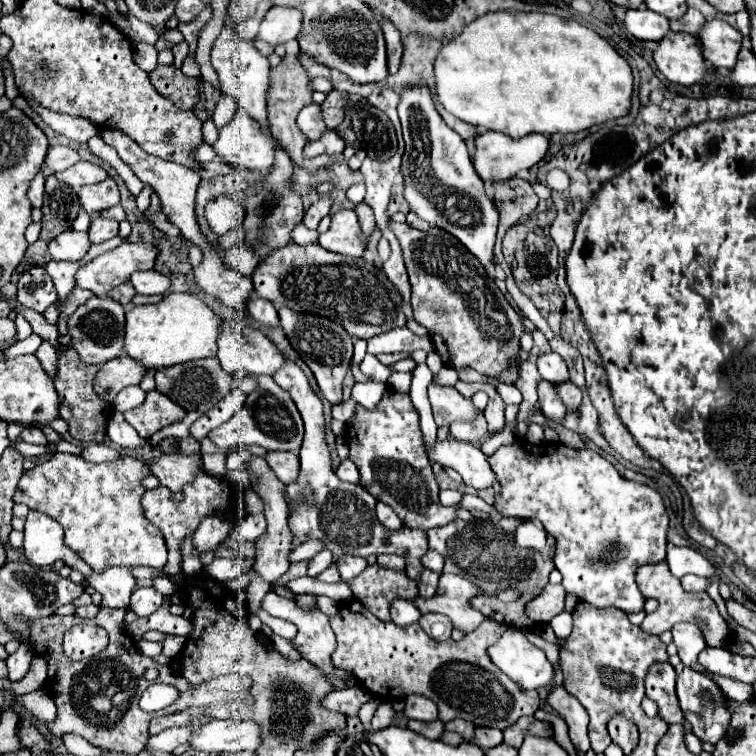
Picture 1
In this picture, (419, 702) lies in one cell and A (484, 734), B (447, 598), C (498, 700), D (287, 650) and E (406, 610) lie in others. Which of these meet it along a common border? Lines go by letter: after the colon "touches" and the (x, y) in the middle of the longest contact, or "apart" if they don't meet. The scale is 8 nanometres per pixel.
A: apart
B: apart
C: touches (427, 698)
D: apart
E: apart

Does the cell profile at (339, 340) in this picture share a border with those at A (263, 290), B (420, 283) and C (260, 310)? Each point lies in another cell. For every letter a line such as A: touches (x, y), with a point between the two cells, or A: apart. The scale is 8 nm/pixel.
A: touches (319, 316)
B: apart
C: touches (278, 317)

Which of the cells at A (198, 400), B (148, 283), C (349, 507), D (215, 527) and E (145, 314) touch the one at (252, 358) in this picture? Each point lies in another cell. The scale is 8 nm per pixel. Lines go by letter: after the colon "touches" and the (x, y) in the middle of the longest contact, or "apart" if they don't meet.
A: touches (226, 370)
B: apart
C: touches (279, 367)
D: apart
E: touches (217, 338)

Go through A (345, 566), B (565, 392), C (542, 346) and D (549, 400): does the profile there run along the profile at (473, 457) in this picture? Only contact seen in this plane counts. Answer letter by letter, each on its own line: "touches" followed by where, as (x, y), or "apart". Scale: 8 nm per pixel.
A: apart
B: apart
C: apart
D: apart

